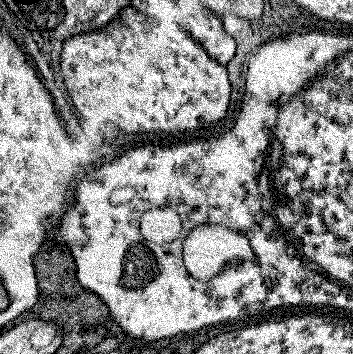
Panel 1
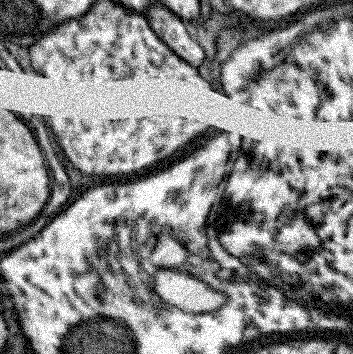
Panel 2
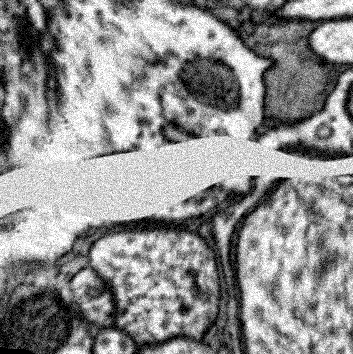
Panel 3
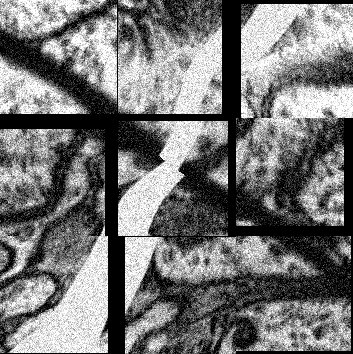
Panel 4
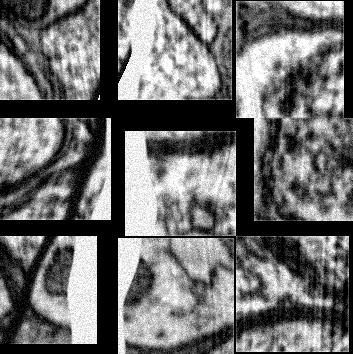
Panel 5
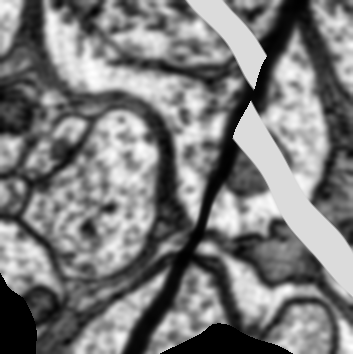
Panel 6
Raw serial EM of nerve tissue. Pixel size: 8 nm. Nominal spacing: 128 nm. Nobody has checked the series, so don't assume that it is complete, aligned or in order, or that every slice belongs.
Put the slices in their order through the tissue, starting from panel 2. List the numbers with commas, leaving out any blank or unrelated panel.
2, 5, 1, 6, 3, 4

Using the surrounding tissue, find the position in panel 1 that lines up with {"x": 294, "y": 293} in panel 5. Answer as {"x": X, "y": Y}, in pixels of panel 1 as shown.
{"x": 301, "y": 294}

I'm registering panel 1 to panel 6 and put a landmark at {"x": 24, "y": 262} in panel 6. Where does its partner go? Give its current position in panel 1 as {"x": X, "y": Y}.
{"x": 88, "y": 1}

